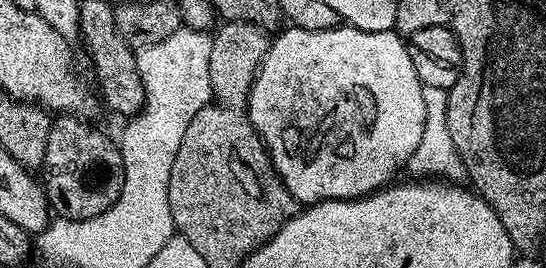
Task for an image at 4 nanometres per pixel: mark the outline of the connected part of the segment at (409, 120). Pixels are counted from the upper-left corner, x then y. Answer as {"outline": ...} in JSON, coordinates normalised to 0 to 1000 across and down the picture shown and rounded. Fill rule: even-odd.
{"outline":[[[636,93],[581,116],[527,101],[513,123],[507,146],[504,134],[493,157],[487,213],[476,231],[476,265],[469,276],[462,328],[454,340],[454,448],[476,500],[476,530],[484,537],[484,556],[491,567],[500,638],[511,653],[527,716],[549,765],[588,757],[593,743],[661,743],[681,713],[694,713],[696,701],[712,694],[727,664],[725,634],[731,623],[738,627],[758,571],[758,556],[766,556],[766,526],[773,526],[773,481],[780,466],[778,321],[758,257],[749,164],[742,149],[740,164],[733,149],[738,142],[723,112],[665,116]]]}

